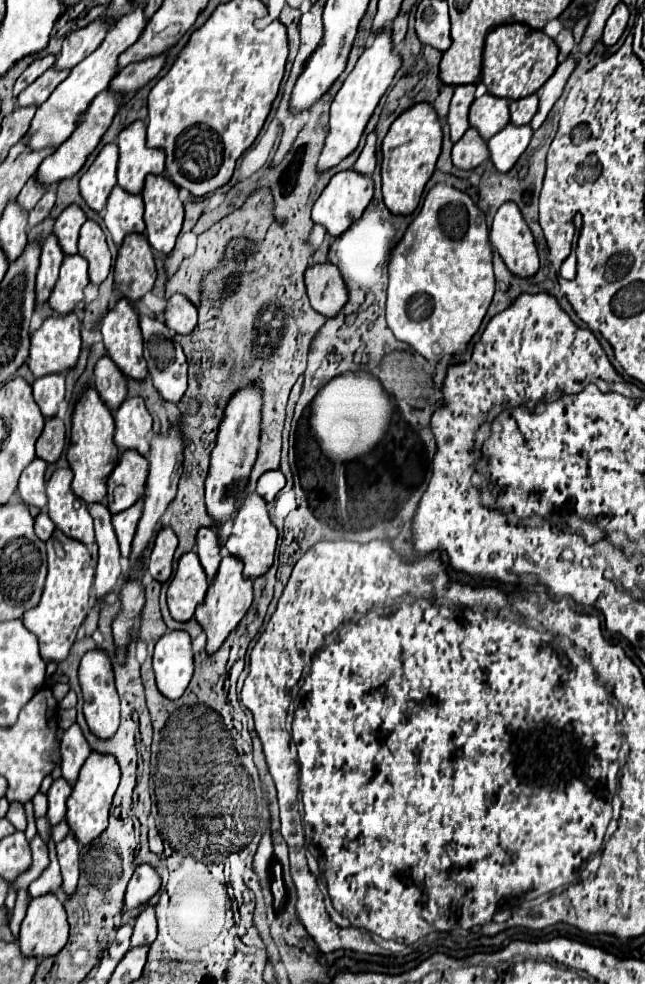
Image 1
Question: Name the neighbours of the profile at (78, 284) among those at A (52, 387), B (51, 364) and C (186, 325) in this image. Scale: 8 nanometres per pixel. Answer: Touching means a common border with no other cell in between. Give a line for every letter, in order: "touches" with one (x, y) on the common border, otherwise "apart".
A: apart
B: touches (64, 314)
C: apart

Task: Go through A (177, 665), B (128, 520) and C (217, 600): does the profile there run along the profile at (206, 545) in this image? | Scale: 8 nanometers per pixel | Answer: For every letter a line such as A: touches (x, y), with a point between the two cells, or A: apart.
A: apart
B: apart
C: touches (218, 567)

